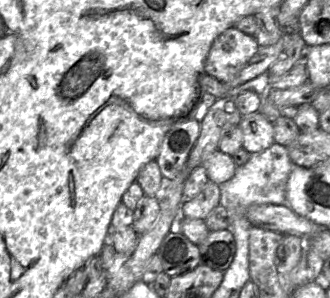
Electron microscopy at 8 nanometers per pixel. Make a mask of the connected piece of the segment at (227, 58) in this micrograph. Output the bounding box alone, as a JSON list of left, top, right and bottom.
[204,27,258,83]

